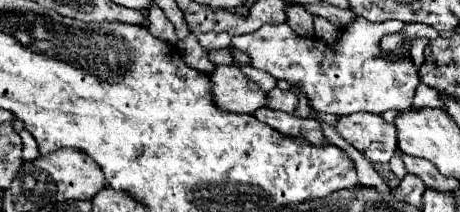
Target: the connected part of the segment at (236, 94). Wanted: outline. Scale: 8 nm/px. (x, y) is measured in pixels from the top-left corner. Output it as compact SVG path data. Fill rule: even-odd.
M215 66L209 74L213 102L227 112L255 112L265 106L265 92L259 90L237 66Z

